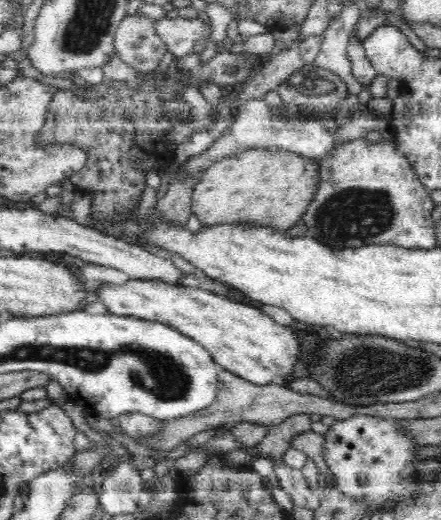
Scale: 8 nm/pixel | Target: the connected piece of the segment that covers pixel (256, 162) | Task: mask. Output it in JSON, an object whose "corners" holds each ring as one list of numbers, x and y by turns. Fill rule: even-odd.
{"corners":[[268,149,243,150,227,156,210,166,192,190,192,206,203,228,219,225,239,225,241,228,269,228,273,233,283,233,296,226,307,211,320,181,319,162,313,162,294,152,269,152]]}

